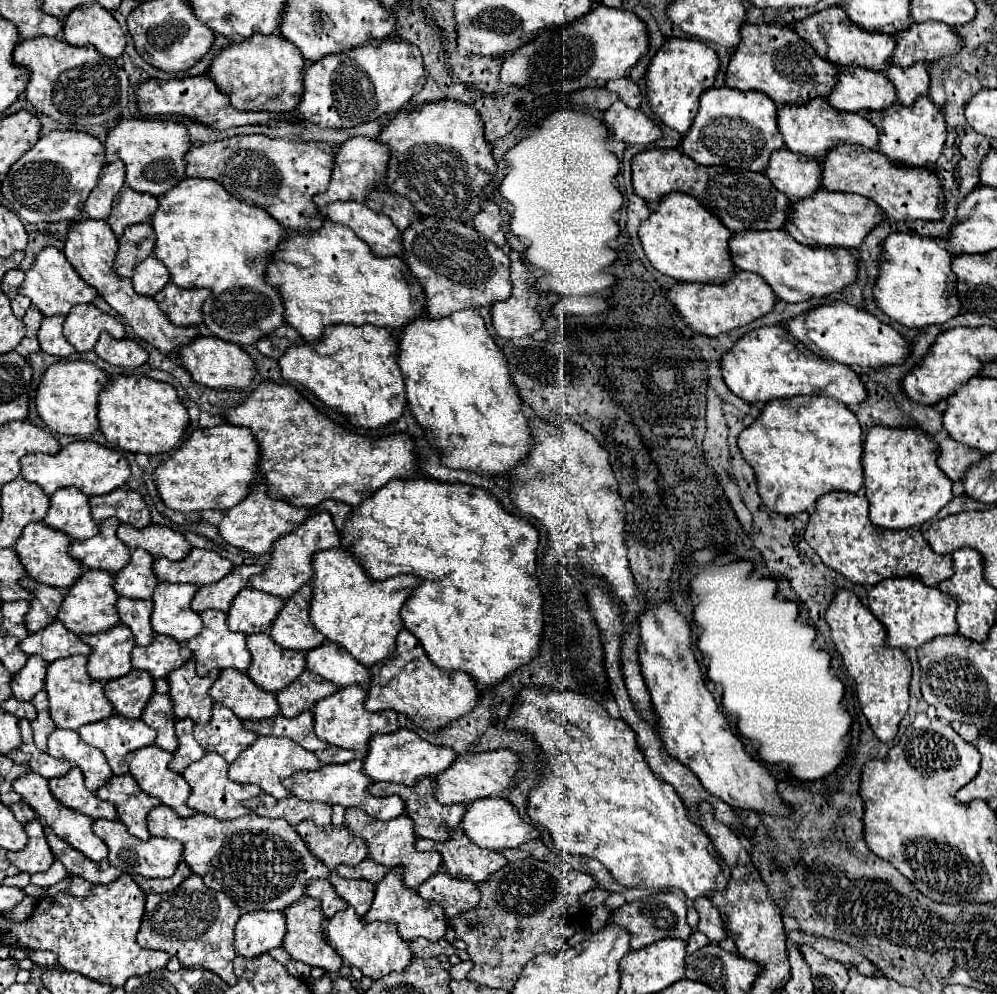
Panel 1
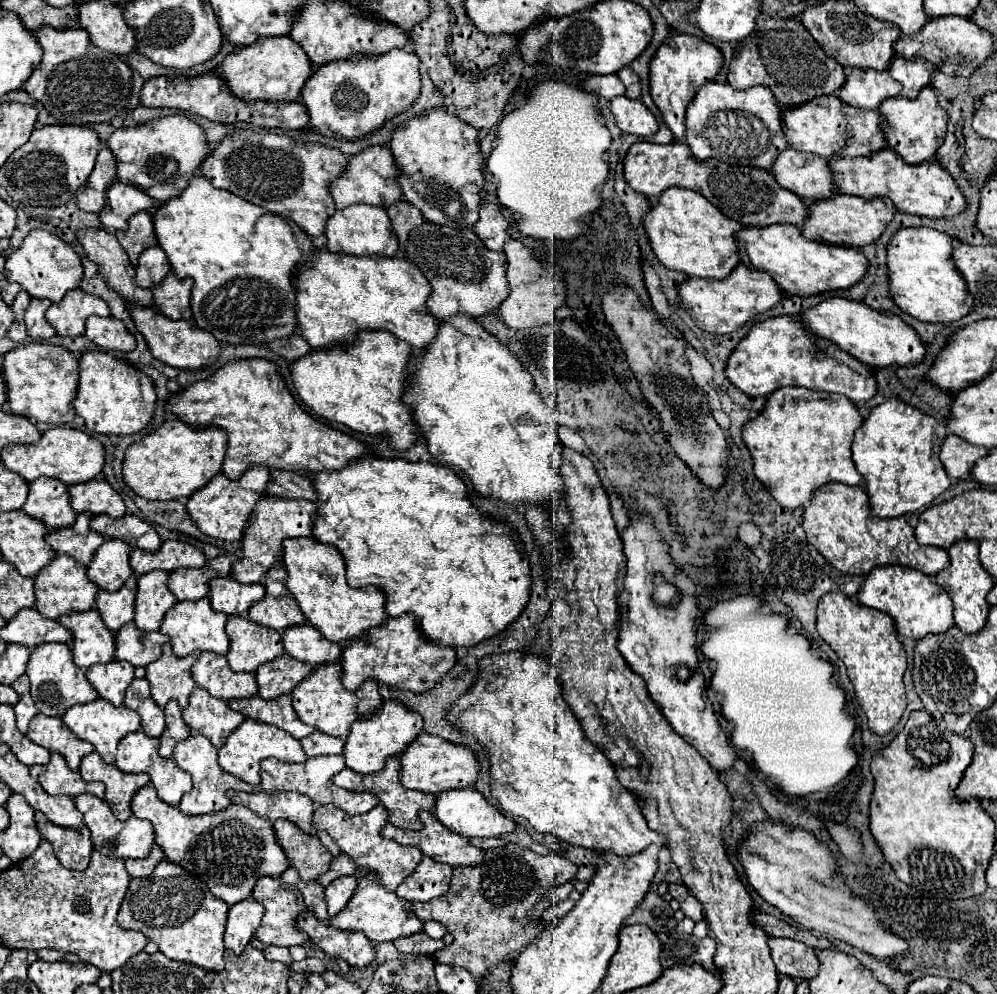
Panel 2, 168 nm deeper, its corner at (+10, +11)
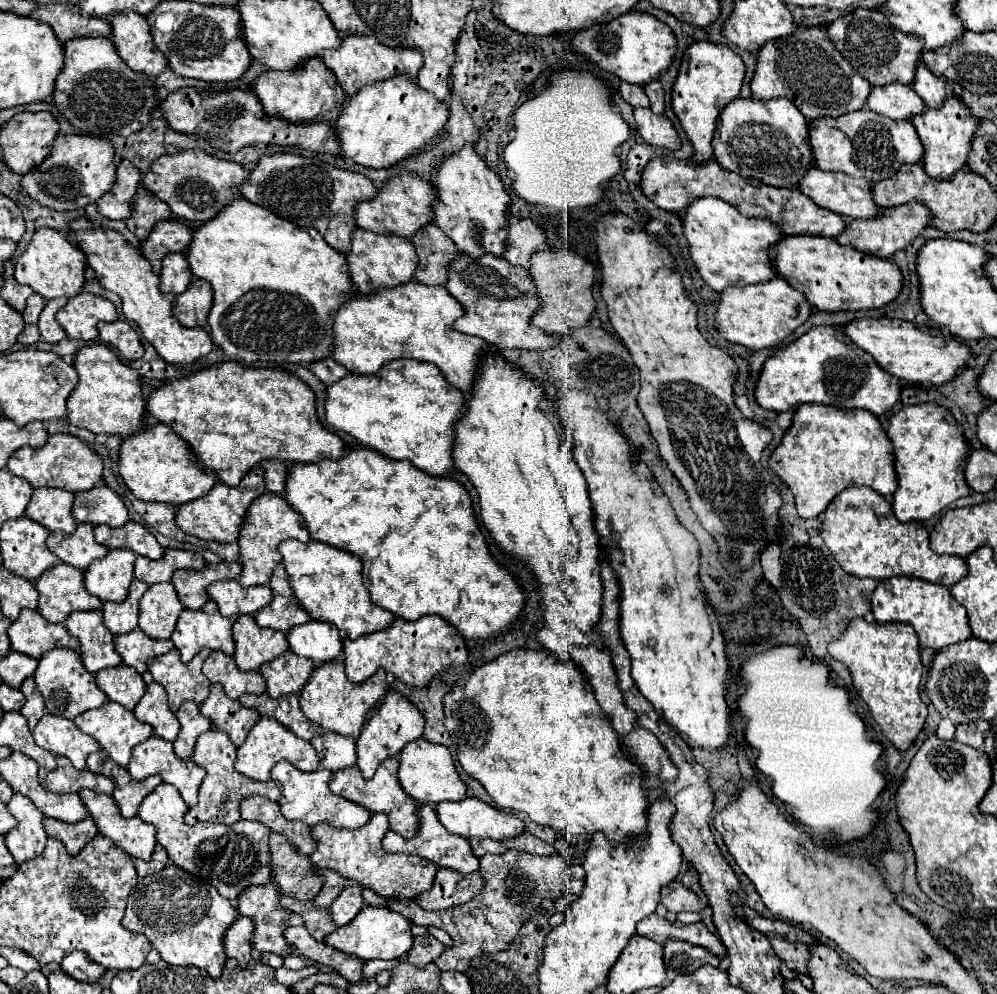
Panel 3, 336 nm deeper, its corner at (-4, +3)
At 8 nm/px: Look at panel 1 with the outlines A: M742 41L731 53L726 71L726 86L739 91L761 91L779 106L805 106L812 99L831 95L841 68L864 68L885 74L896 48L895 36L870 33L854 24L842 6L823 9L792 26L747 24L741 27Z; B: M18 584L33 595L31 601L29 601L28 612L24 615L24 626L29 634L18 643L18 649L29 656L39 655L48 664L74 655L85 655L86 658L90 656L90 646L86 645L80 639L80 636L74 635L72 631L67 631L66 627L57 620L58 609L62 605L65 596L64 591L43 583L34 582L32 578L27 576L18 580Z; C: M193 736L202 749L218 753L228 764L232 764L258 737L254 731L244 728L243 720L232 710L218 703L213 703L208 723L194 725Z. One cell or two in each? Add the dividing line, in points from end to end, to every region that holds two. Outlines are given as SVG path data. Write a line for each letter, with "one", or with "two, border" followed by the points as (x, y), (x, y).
A: two, border (794, 25), (794, 29), (819, 54), (840, 68)
B: two, border (56, 620), (54, 619), (39, 630), (29, 633)
C: one

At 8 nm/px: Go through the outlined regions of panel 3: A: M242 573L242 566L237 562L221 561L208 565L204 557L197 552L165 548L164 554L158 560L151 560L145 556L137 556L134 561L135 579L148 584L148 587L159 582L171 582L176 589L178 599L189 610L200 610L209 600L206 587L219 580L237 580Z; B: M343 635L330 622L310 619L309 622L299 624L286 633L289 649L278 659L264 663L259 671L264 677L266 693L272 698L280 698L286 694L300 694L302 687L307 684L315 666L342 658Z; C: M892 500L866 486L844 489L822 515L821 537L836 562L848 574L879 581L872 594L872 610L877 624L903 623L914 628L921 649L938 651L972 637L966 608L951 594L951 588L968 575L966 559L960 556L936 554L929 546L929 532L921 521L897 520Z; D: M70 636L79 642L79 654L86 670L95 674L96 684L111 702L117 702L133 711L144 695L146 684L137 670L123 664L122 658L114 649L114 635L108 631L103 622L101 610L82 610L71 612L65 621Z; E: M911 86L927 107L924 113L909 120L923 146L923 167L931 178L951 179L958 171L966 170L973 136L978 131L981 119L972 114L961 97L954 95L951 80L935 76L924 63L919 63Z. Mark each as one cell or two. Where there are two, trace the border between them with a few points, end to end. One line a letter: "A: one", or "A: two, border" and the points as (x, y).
A: two, border (207, 566), (198, 570), (189, 568), (178, 569), (171, 576), (171, 581)
B: two, border (289, 648), (296, 654), (309, 658), (316, 665)
C: two, border (879, 581), (893, 575), (911, 575), (945, 585), (950, 589)
D: two, border (122, 663), (104, 667), (94, 673)
E: two, border (953, 95), (940, 107), (927, 108)

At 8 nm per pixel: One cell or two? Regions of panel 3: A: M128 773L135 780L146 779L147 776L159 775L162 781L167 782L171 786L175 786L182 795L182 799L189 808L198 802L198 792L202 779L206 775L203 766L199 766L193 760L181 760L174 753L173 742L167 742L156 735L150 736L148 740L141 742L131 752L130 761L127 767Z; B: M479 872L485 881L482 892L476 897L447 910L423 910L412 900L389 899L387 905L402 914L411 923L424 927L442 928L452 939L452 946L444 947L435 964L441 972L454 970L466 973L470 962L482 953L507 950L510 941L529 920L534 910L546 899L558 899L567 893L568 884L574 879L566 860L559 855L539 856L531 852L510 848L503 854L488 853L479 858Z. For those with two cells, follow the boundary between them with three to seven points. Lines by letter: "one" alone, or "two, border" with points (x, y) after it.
A: one
B: one

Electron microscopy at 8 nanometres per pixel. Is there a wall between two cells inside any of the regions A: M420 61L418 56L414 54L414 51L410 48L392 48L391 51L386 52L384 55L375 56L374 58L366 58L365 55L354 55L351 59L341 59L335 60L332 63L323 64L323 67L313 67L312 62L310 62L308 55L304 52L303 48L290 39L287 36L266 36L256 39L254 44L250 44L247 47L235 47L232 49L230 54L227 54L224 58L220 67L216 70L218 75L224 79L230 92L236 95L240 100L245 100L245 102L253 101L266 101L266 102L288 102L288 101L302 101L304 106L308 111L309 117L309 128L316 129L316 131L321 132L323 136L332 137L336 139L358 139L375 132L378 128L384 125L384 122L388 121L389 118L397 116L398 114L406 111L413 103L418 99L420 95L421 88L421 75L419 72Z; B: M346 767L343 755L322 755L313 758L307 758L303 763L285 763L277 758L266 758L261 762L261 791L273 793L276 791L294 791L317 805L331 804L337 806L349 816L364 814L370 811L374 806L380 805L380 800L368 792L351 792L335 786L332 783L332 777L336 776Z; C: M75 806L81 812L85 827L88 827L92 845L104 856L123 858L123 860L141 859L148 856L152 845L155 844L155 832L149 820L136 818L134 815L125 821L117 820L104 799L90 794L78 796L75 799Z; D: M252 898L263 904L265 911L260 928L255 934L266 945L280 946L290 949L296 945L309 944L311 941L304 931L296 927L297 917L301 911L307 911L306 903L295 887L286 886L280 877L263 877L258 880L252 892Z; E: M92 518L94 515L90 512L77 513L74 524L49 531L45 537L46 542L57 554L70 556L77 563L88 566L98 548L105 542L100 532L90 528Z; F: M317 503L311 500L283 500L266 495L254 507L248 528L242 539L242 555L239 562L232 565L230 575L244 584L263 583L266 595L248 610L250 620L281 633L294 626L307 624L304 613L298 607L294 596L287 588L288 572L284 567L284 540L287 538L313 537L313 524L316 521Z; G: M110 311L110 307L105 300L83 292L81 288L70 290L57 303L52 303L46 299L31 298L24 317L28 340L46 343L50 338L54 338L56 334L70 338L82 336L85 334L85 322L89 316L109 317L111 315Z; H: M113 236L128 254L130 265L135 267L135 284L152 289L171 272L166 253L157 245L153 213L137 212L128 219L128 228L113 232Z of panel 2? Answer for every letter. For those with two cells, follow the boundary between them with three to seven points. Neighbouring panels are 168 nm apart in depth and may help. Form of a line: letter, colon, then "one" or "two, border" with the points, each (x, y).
A: two, border (313, 67), (301, 87), (301, 100)
B: one
C: one
D: one
E: one
F: two, border (282, 563), (275, 563), (265, 573), (262, 581)
G: two, border (53, 303), (47, 308), (44, 315), (45, 319), (57, 333)
H: two, border (156, 245), (146, 247), (139, 254), (136, 266)

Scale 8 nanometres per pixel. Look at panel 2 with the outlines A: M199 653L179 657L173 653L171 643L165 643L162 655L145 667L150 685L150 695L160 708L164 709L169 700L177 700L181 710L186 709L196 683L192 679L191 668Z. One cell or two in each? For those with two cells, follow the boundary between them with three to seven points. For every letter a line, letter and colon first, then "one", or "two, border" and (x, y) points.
A: one

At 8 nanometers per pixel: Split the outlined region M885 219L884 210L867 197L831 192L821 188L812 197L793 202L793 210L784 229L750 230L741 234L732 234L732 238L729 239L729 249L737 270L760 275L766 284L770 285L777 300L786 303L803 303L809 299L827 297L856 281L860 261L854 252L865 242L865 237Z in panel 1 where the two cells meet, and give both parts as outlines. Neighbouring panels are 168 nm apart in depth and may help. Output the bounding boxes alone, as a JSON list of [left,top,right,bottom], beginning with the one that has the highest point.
[[784,188,885,252],[729,229,860,303]]

